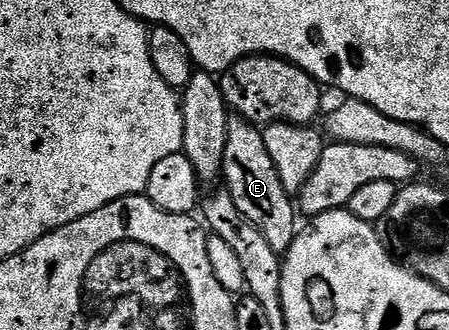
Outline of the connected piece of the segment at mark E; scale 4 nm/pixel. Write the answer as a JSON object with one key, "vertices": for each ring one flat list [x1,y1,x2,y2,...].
{"vertices":[[231,118,228,125,222,179,236,209,240,209,240,213,244,213,244,217,248,217,248,221,252,221,252,225,256,225,256,229,264,233,268,245,272,245,272,249,279,253,289,250,296,234,295,200,284,189,284,185,280,185,280,173,276,173,276,165,272,165,272,157,268,157,262,131,244,118]]}

